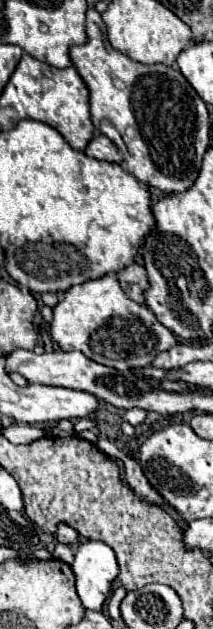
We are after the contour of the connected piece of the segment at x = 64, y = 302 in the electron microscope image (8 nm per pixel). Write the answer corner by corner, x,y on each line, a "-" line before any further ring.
113,273
103,275
99,279
89,279
81,285
73,285
71,289
67,289
63,293
63,299
53,307
51,337
63,351
77,349
85,357
89,357
101,365
121,369
121,371
135,369
135,367
149,367
159,353
177,345
177,337
173,335
173,331
163,327
147,305
139,305
133,299
129,299
123,293
123,289
121,289
121,285

